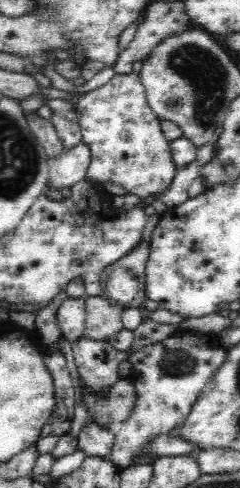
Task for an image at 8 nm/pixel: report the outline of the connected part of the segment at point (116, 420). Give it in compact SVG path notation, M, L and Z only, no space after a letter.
M79 375L80 380L80 401L85 405L89 415L87 417L87 423L97 424L105 428L105 430L116 431L119 426L123 425L128 417L132 414L134 405L137 401L137 392L133 382L126 378L119 378L113 385L109 385L107 389L101 389L101 391L92 391L88 389L88 385L84 385L82 377Z

